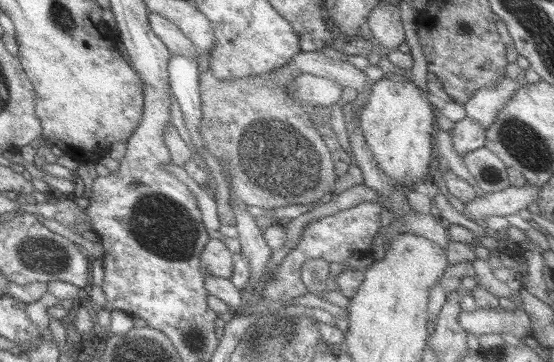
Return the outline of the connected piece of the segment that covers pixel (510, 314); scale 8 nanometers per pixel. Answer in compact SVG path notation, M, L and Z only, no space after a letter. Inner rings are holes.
M478 309L459 313L457 323L465 335L474 337L487 334L510 334L518 339L530 336L530 321L525 312L519 309L504 311L497 309Z

